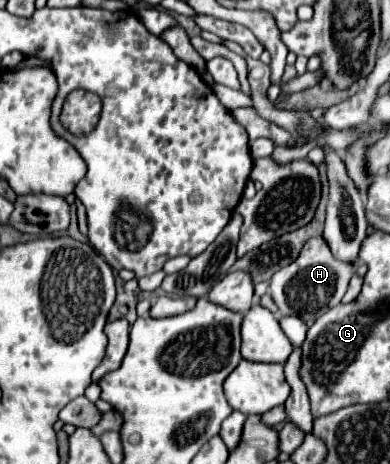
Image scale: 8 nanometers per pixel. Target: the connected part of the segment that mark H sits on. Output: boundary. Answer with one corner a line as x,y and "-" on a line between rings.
314,236
302,246
298,258
292,264
280,268
272,276
268,294
274,298
280,314
300,316
302,320
308,322
316,320
318,316
340,304
352,274
354,274
354,264
336,260
328,248
328,242
322,236

